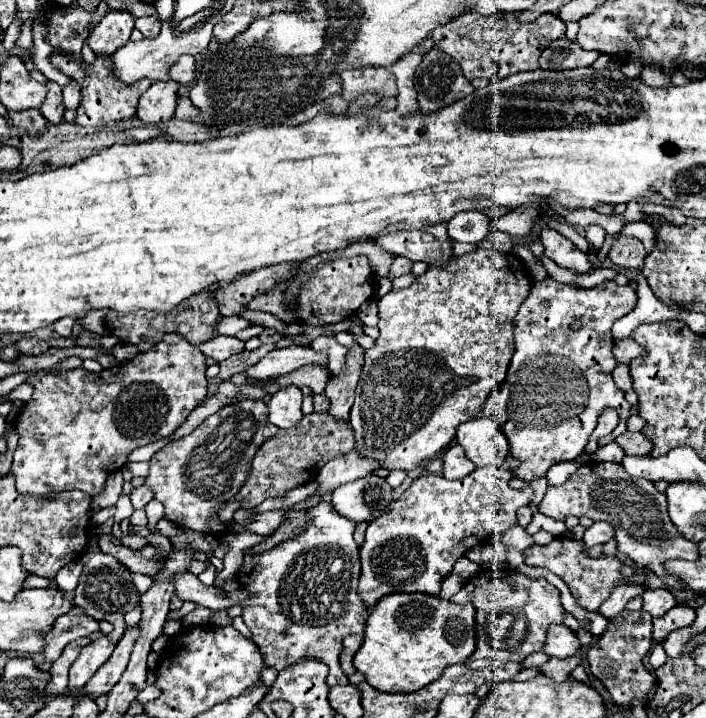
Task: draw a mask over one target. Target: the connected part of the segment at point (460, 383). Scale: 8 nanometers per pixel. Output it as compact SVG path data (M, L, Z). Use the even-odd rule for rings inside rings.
M476 249L472 253L466 253L462 257L452 259L446 267L432 267L430 265L426 269L426 273L416 277L414 283L408 289L390 291L388 295L384 295L378 301L380 337L376 339L376 345L364 353L366 361L364 361L364 367L362 367L362 373L360 373L360 381L358 381L358 389L356 389L356 401L354 401L354 407L350 411L350 425L356 433L356 449L364 457L380 461L384 469L412 471L412 469L420 467L420 463L434 459L436 453L444 451L450 445L450 441L454 439L454 433L456 433L460 423L482 417L484 403L486 403L488 395L498 385L502 385L504 379L506 379L506 369L508 369L512 353L514 353L514 337L512 337L514 325L512 325L512 319L518 313L524 299L528 297L530 287L532 287L532 281L528 279L524 265L512 253L502 253L502 251L496 251L496 249Z

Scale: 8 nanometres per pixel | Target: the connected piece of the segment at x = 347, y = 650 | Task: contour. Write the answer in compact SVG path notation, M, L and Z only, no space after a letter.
M348 635L348 637L344 639L344 643L342 643L340 667L342 667L342 671L344 671L346 675L352 675L352 673L356 671L356 669L354 669L354 665L352 665L352 659L354 659L356 651L360 649L362 639L364 639L364 635Z

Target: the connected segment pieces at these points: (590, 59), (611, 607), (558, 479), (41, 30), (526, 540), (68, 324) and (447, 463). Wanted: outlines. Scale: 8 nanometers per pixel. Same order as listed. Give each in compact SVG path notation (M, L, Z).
M558 39L540 55L540 67L552 71L590 67L598 59L598 51L584 51L576 41Z
M620 585L620 587L614 587L614 591L612 591L610 597L606 599L606 603L602 603L602 605L598 607L598 613L600 613L602 617L606 617L606 619L612 619L612 617L616 617L616 615L624 609L624 605L626 605L632 597L642 595L642 593L644 593L644 587L636 587L636 585Z
M580 455L576 461L564 461L564 463L558 463L556 467L550 467L546 473L548 485L562 485L580 467L582 459L584 459L584 455Z
M36 21L32 27L32 35L34 35L34 65L38 71L42 71L50 81L58 83L60 87L66 87L70 83L68 75L64 75L62 71L56 71L50 63L50 55L52 55L52 45L46 41L46 25L42 21Z
M516 525L516 529L509 529L503 534L501 544L495 547L502 547L504 552L508 548L524 551L524 549L528 549L528 547L532 547L532 545L534 545L534 539L526 533L526 529L520 525Z
M64 317L64 319L60 319L56 325L52 325L54 327L54 331L60 335L60 337L70 337L70 333L72 333L72 327L74 327L74 317Z
M454 443L446 449L442 461L444 461L444 477L446 479L462 479L476 469L474 463L466 457L464 449L458 443Z

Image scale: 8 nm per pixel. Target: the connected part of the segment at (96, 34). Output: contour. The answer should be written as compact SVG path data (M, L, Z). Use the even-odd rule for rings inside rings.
M112 11L92 29L86 43L96 57L108 57L118 47L128 43L132 29L134 29L134 17L130 13Z

